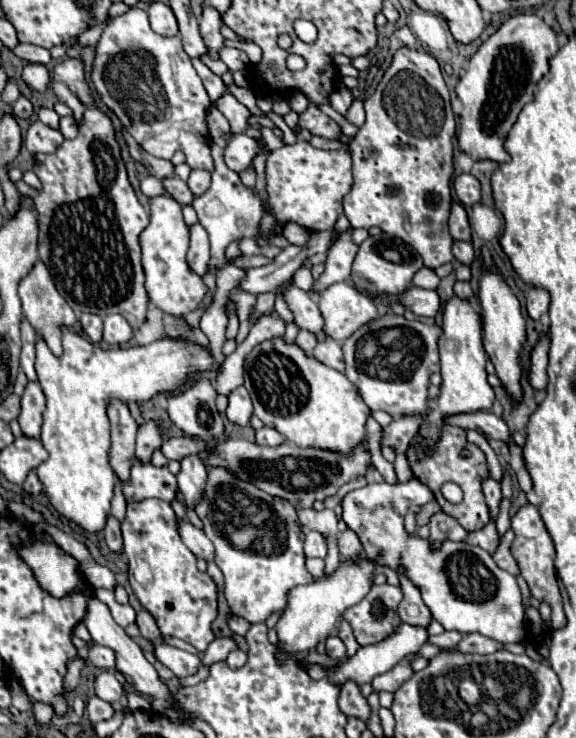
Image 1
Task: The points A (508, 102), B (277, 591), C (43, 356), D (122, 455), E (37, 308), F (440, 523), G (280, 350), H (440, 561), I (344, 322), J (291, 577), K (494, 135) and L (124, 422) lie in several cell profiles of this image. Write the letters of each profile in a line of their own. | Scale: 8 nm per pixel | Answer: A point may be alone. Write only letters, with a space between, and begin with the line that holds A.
A K
B J
C
D L
E
F
G
H
I

